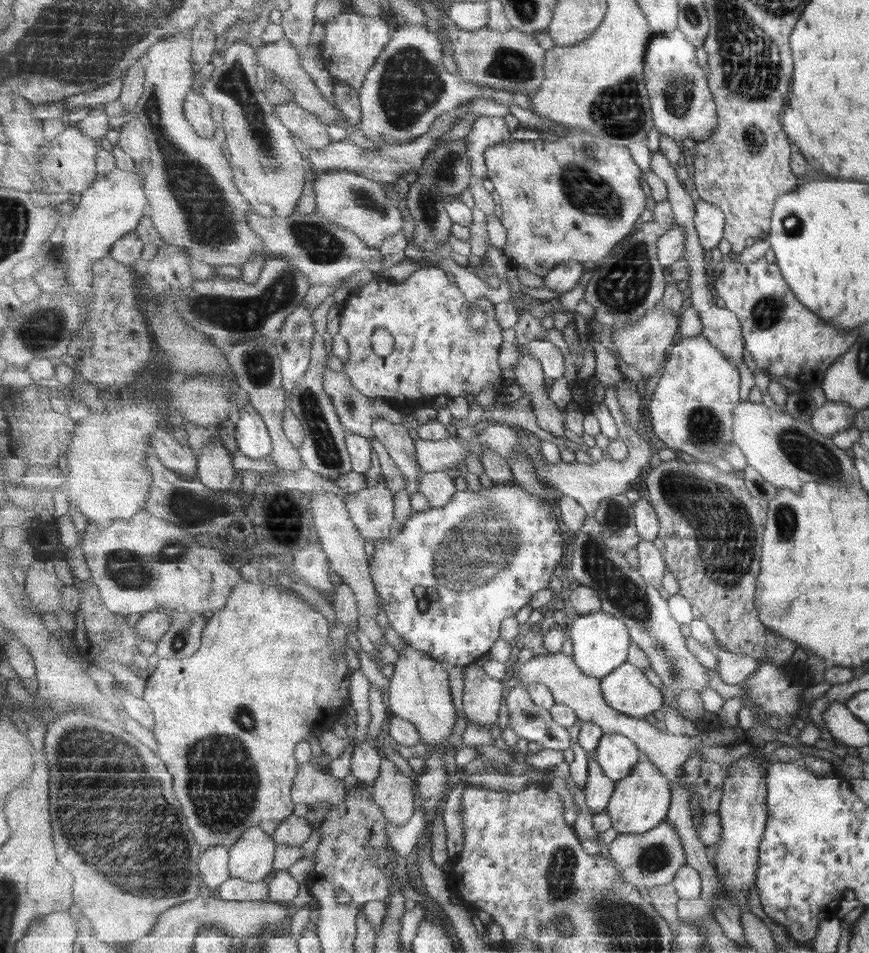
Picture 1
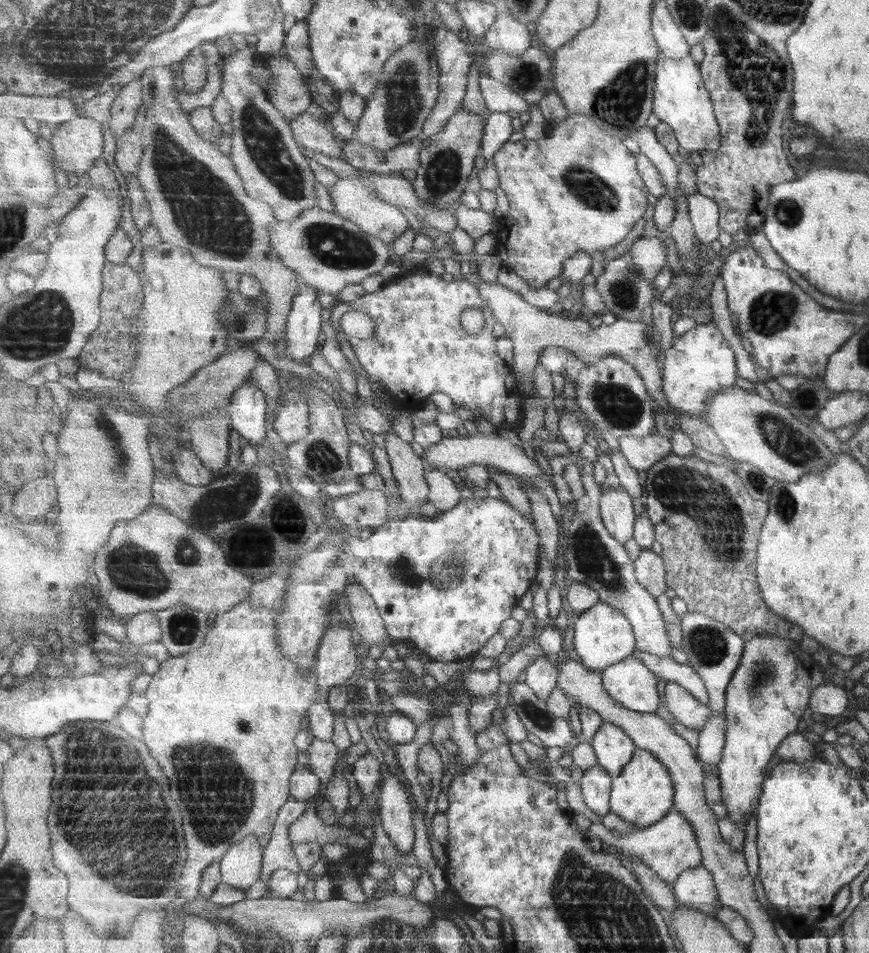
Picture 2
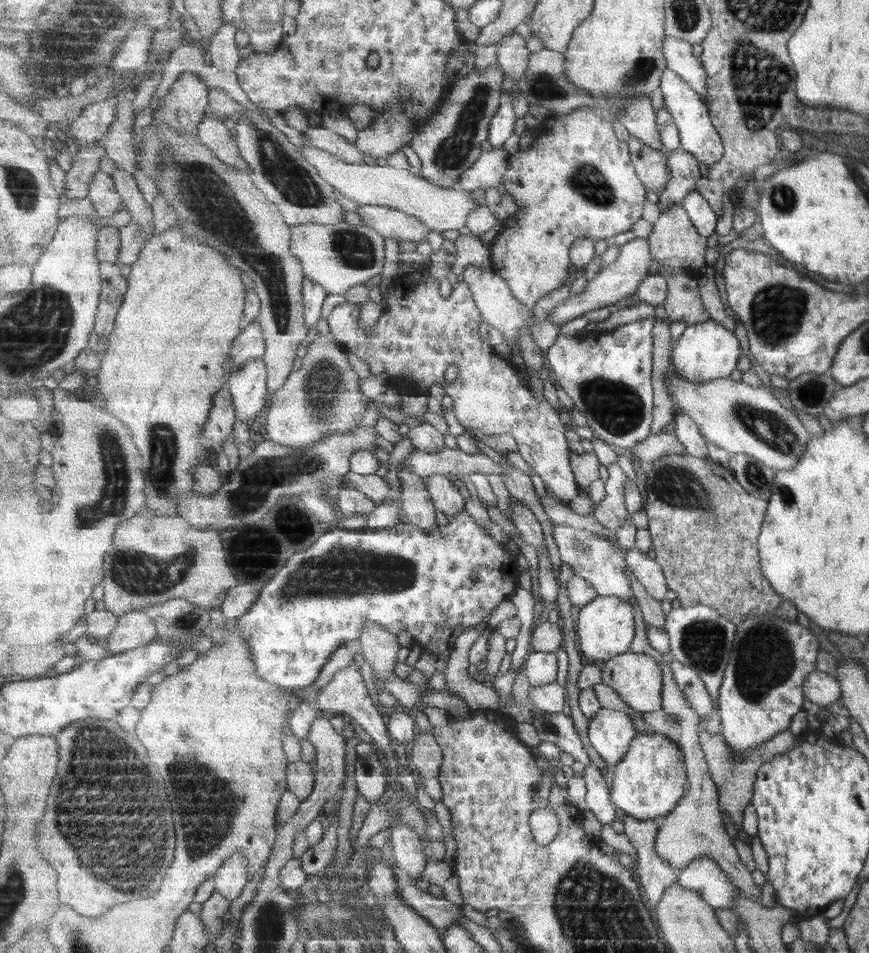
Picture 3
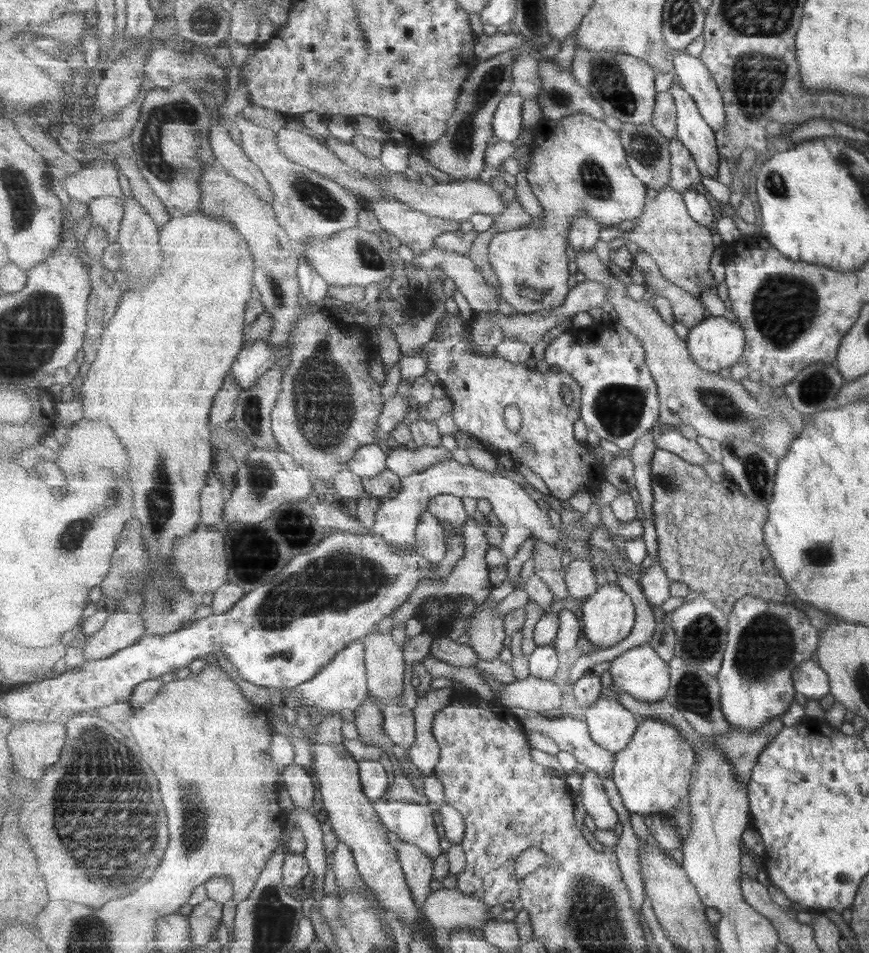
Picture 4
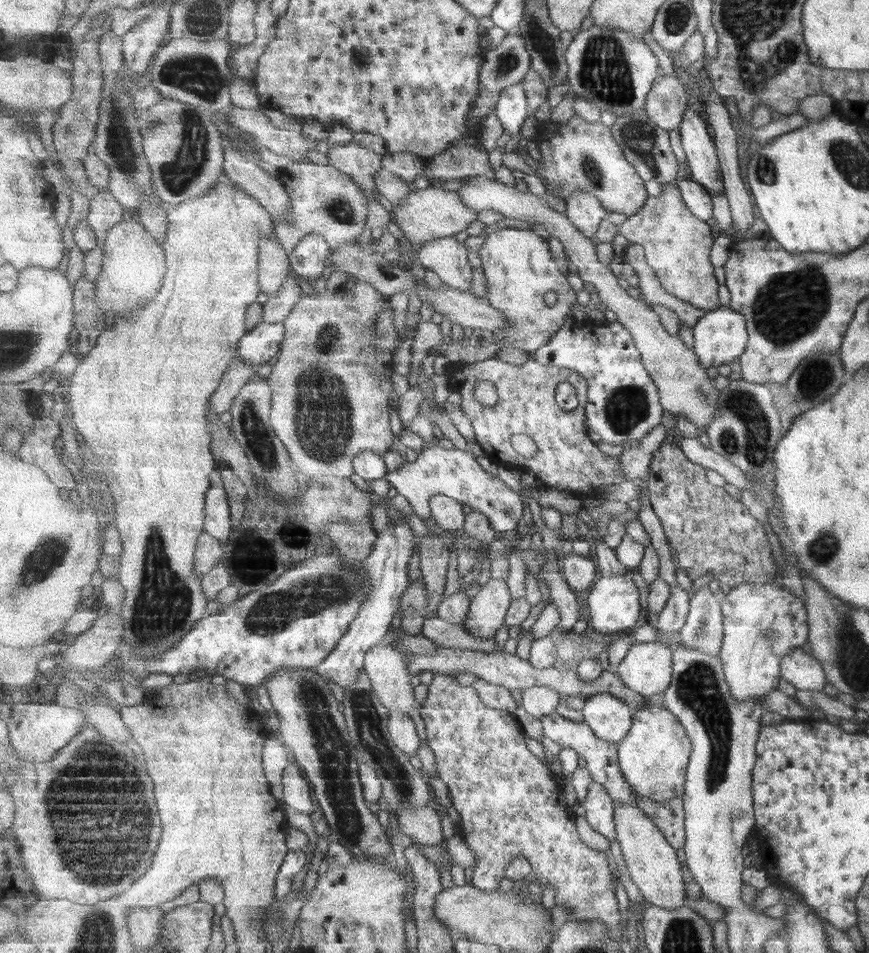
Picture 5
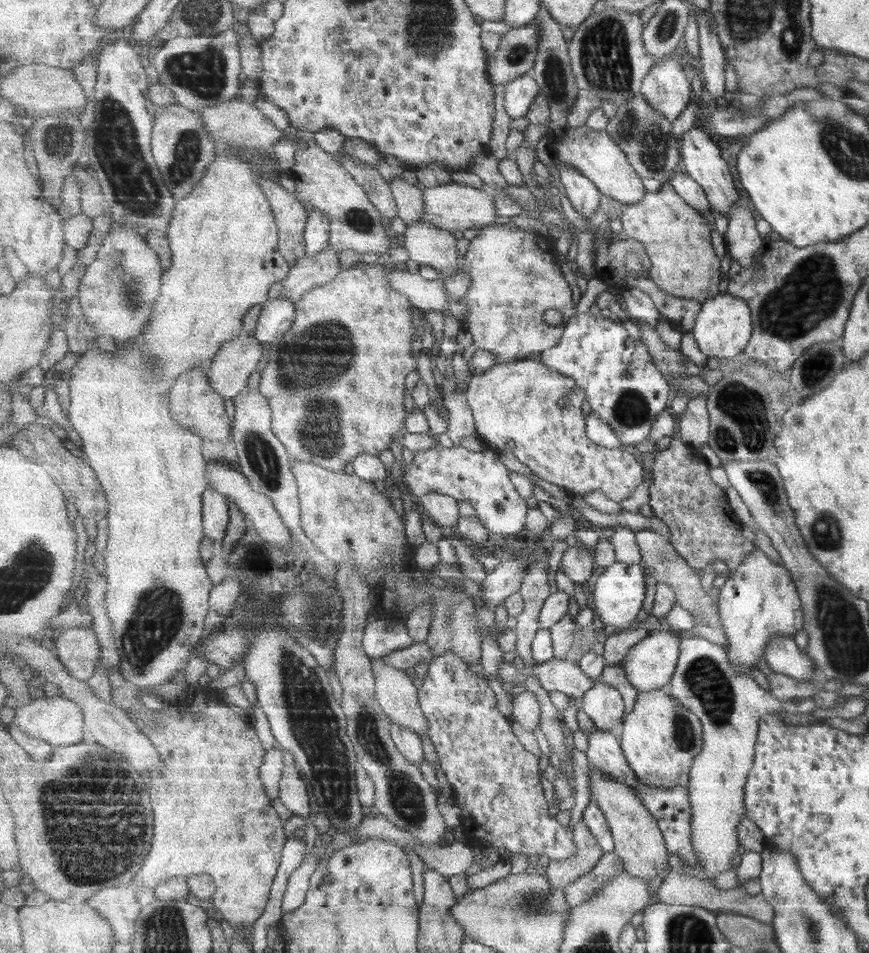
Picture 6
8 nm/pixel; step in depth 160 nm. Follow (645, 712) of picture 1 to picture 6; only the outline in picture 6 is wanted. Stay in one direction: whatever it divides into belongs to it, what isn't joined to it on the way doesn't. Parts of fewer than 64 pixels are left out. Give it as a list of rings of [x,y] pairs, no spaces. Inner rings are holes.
[[[671,629],[651,631],[651,634],[631,648],[624,659],[623,669],[628,682],[638,691],[663,689],[675,674],[680,659],[681,641],[677,633]]]

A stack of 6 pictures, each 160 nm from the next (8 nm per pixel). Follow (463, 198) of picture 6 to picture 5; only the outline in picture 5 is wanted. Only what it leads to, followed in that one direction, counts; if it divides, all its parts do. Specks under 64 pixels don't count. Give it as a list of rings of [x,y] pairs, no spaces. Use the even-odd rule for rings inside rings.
[[[431,186],[424,189],[413,189],[405,204],[393,206],[392,220],[400,227],[402,234],[409,240],[413,248],[413,256],[408,266],[413,272],[413,277],[423,281],[425,273],[427,273],[427,269],[423,267],[418,255],[424,242],[455,236],[457,232],[467,230],[467,226],[478,220],[478,216],[478,210],[469,208],[462,202],[458,191],[447,191]]]

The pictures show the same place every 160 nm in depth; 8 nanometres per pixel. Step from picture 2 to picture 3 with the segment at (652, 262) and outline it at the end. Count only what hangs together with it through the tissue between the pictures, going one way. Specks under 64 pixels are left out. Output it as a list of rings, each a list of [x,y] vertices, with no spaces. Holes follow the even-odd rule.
[[[634,238],[619,246],[619,255],[615,261],[602,268],[587,286],[578,295],[569,297],[563,305],[553,309],[549,315],[549,321],[555,326],[562,326],[572,319],[583,316],[586,312],[600,308],[606,308],[609,304],[615,304],[624,298],[636,294],[637,288],[649,276],[649,266],[653,262],[651,245],[647,239]]]

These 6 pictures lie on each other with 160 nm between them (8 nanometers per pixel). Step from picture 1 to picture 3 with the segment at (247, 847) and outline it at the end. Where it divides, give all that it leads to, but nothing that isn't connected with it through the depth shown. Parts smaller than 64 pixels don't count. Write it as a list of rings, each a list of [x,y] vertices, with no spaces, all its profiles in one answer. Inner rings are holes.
[[[237,851],[230,856],[216,872],[214,876],[215,890],[225,896],[225,899],[232,901],[239,899],[248,880],[248,858],[246,854]]]

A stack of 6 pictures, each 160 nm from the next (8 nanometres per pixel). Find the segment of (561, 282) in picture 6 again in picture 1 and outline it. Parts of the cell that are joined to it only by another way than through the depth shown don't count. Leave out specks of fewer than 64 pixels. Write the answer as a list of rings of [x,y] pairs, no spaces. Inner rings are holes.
[[[568,127],[568,133],[565,137],[555,138],[551,140],[516,140],[509,139],[501,144],[497,144],[486,150],[486,165],[488,168],[488,178],[493,181],[496,192],[498,193],[499,203],[502,215],[499,217],[504,228],[508,232],[508,241],[505,245],[504,253],[510,258],[514,266],[521,266],[527,271],[536,274],[541,278],[548,276],[549,272],[553,272],[559,265],[569,260],[577,262],[593,262],[598,264],[605,260],[605,256],[609,254],[616,246],[631,234],[631,230],[635,228],[635,224],[639,222],[641,214],[647,208],[647,194],[643,190],[641,178],[645,177],[639,164],[633,158],[630,148],[619,144],[611,144],[601,138],[575,127]]]

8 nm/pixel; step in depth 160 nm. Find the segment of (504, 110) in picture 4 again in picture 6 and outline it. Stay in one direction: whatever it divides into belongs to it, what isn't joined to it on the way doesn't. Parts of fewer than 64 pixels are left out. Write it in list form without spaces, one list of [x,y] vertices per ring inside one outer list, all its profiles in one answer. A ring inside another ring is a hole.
[[[531,73],[525,74],[509,83],[505,95],[505,108],[509,116],[515,120],[529,114],[535,97],[541,93],[540,86],[532,78]]]

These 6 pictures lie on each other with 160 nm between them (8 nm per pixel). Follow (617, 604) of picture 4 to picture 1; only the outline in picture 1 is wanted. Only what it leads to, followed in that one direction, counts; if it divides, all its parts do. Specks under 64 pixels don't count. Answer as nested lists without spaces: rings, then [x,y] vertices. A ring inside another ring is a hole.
[[[602,609],[586,615],[578,615],[570,625],[569,637],[573,644],[572,657],[587,676],[603,679],[628,662],[632,643],[629,629],[624,621]]]

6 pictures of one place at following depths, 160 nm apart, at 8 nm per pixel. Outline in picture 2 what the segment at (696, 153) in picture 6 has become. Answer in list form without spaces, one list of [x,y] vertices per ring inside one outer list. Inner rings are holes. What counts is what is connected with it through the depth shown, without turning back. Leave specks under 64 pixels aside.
[[[661,52],[657,61],[654,112],[660,122],[673,127],[677,140],[687,152],[714,156],[721,146],[721,129],[716,117],[712,94],[706,87],[699,64],[691,56],[672,59]]]

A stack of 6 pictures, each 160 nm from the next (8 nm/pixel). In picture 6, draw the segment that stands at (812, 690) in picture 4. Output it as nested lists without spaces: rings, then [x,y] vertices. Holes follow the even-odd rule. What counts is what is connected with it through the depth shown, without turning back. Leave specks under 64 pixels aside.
[[[774,636],[766,648],[766,662],[773,672],[790,679],[809,682],[813,660],[798,648],[792,637]]]

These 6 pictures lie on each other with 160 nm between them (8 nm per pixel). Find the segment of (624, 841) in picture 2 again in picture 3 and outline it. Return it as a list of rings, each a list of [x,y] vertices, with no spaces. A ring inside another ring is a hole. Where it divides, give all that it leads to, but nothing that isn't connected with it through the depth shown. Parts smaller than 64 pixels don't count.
[[[672,652],[661,653],[662,668],[661,678],[663,678],[663,690],[661,690],[661,709],[674,717],[674,721],[680,725],[680,739],[677,742],[681,746],[685,756],[686,768],[688,770],[688,792],[664,819],[661,819],[661,830],[656,841],[656,849],[659,856],[672,867],[687,868],[693,860],[708,856],[714,860],[730,876],[732,882],[741,893],[747,898],[752,898],[758,903],[761,902],[761,886],[753,882],[751,871],[740,859],[737,847],[734,844],[734,834],[725,829],[722,818],[723,808],[720,806],[720,796],[718,788],[713,781],[712,772],[709,770],[708,760],[705,752],[701,748],[700,741],[700,716],[689,704],[688,698],[684,697],[678,688],[671,663],[674,661]]]

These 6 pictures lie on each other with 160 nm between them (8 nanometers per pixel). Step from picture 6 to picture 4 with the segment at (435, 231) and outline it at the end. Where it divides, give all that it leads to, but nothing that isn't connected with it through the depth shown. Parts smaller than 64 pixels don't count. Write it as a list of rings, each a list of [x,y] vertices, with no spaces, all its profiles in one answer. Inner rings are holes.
[[[435,247],[415,257],[413,263],[424,267],[427,274],[435,269],[445,272],[475,314],[497,313],[499,310],[499,290],[487,284],[475,261],[468,254],[462,255]]]

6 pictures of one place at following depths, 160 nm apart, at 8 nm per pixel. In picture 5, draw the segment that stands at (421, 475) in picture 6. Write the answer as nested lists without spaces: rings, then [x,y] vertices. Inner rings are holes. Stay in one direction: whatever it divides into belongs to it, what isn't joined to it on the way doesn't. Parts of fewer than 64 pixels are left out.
[[[441,444],[427,445],[418,452],[415,461],[406,461],[399,470],[389,471],[386,480],[398,494],[407,498],[414,512],[424,522],[432,516],[430,500],[435,495],[445,495],[467,504],[473,510],[480,510],[490,518],[493,528],[501,532],[516,530],[525,512],[518,492],[511,490],[503,480],[485,470],[480,459],[471,452],[456,447],[445,449]]]

